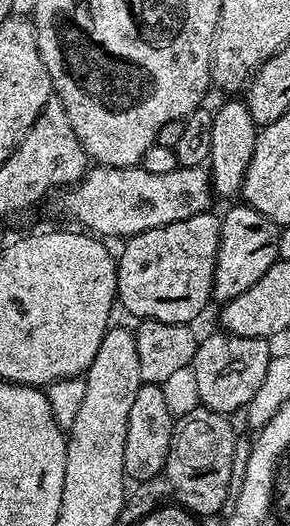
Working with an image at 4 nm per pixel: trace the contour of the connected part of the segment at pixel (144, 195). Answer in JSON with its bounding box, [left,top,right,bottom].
[61,164,215,240]

